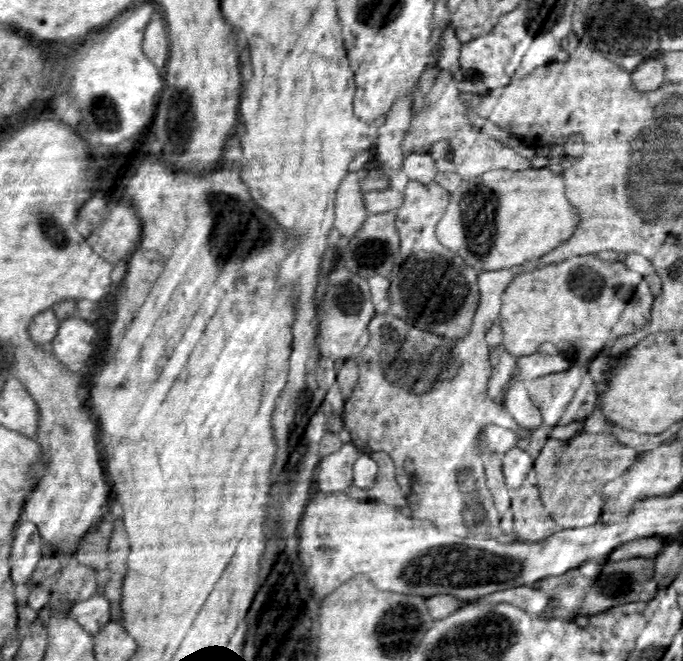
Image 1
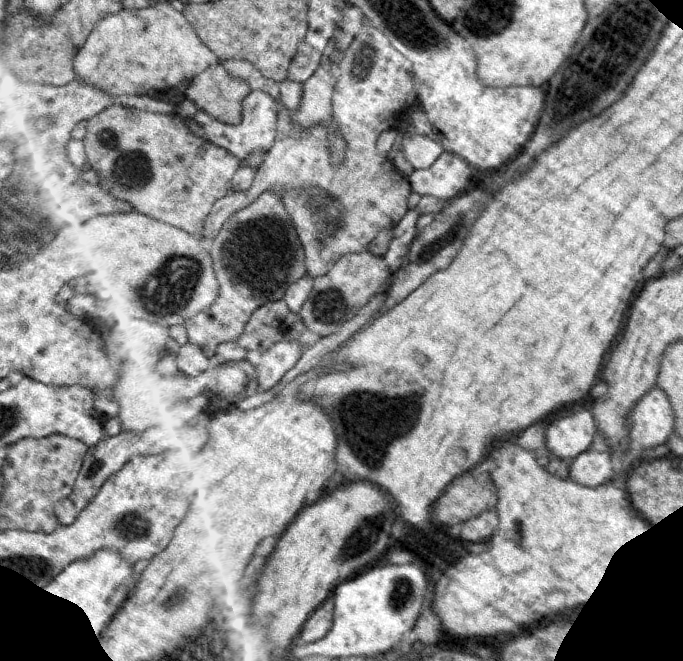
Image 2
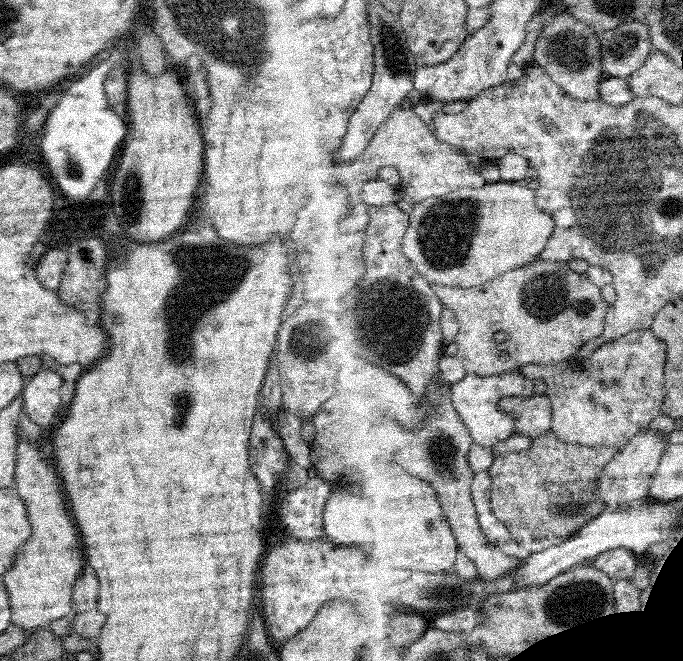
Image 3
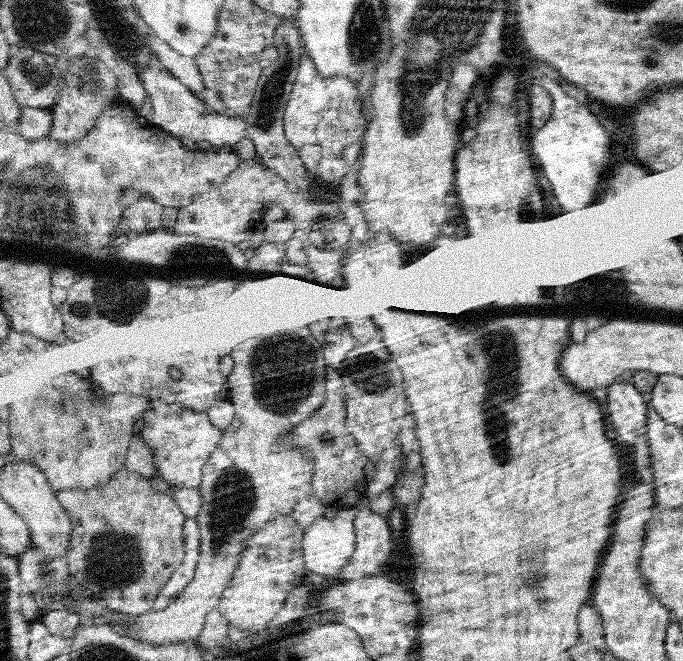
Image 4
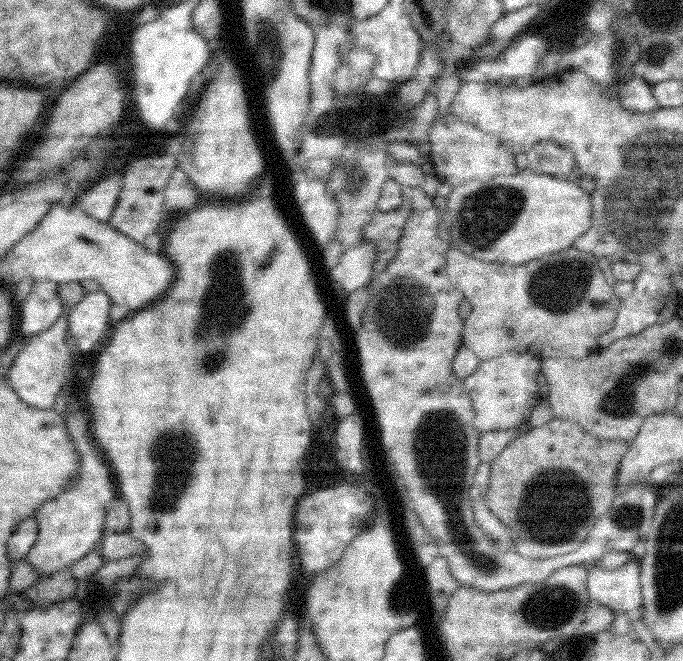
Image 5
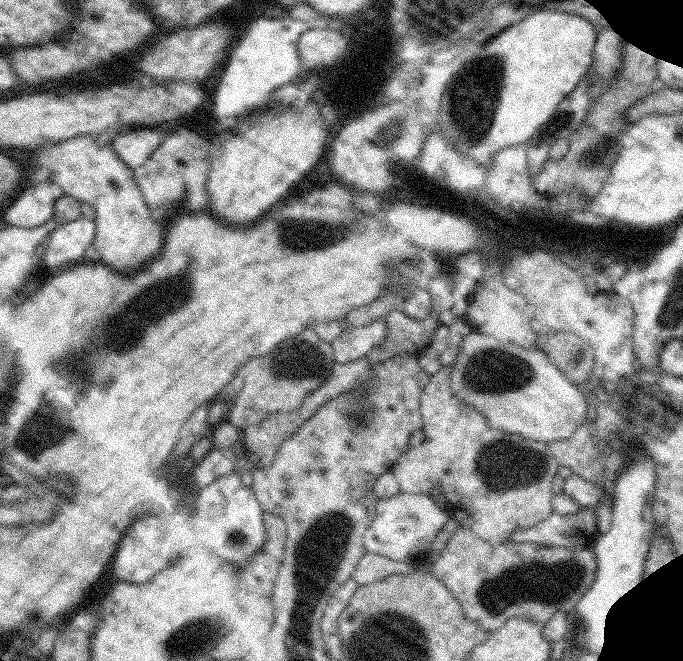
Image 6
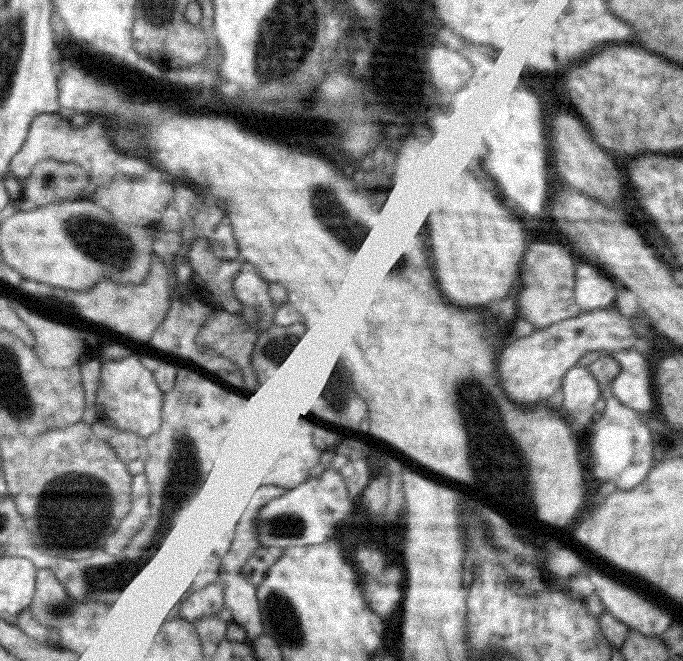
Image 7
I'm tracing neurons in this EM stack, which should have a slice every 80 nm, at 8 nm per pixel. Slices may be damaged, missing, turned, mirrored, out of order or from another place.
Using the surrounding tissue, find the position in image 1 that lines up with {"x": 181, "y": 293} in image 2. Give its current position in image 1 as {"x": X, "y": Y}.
{"x": 472, "y": 214}

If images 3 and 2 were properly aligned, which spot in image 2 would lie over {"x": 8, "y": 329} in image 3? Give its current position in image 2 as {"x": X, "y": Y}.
{"x": 551, "y": 506}

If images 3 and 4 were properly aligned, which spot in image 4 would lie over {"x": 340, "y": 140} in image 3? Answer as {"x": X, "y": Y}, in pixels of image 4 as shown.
{"x": 317, "y": 181}

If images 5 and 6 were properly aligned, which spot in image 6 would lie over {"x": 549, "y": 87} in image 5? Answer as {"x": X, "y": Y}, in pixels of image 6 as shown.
{"x": 601, "y": 294}

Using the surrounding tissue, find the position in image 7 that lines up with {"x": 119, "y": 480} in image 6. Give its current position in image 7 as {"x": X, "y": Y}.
{"x": 443, "y": 541}

